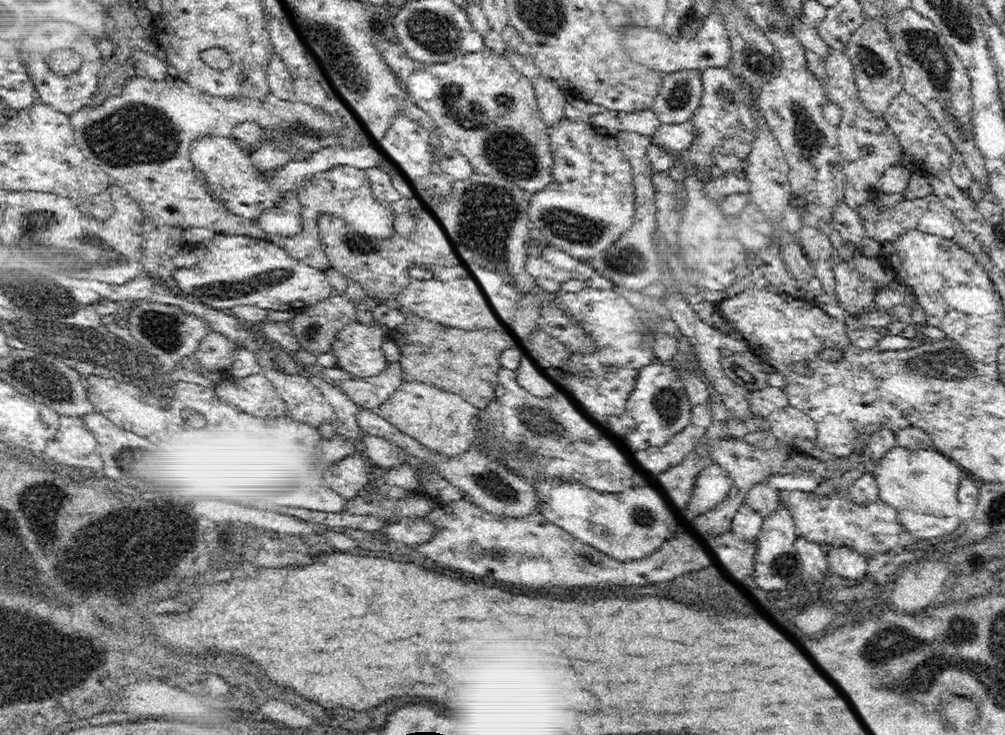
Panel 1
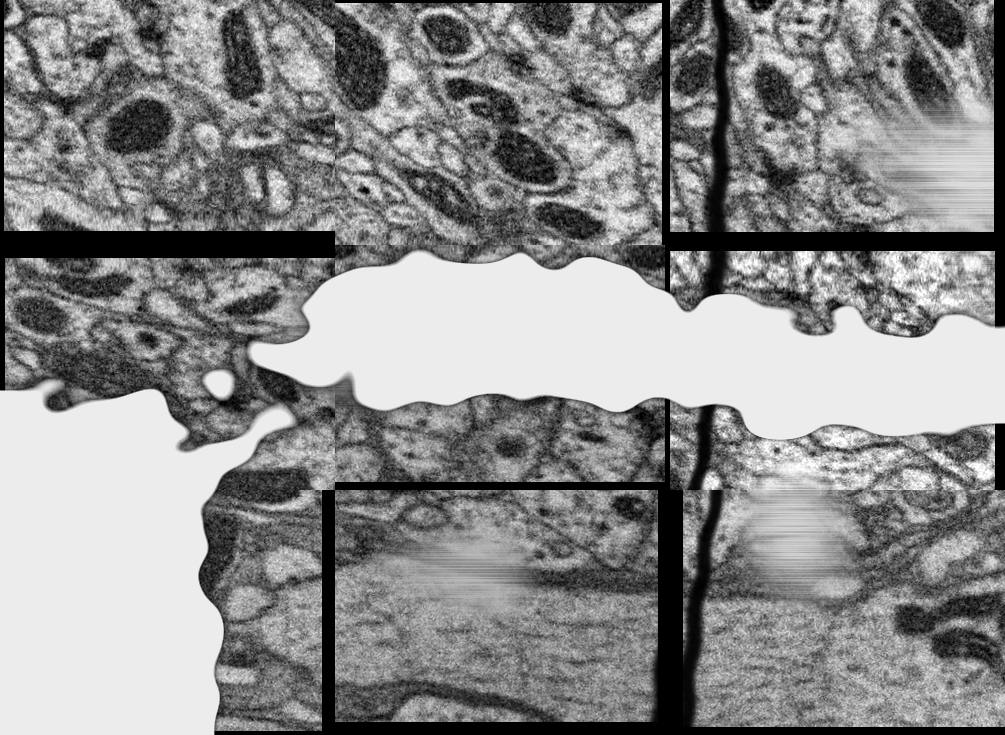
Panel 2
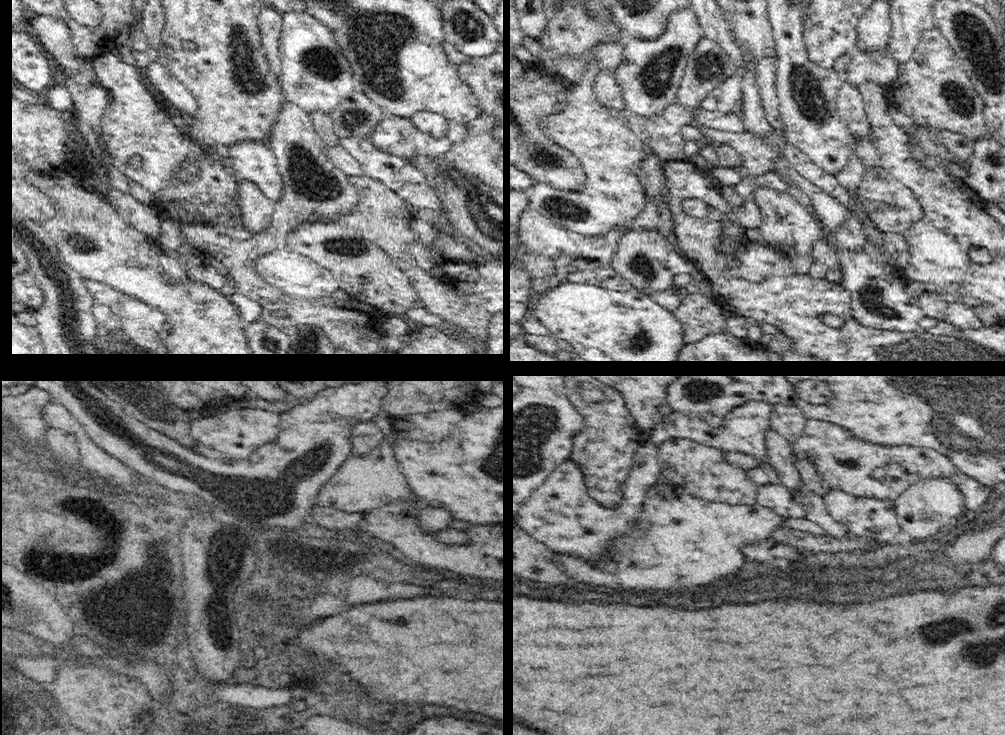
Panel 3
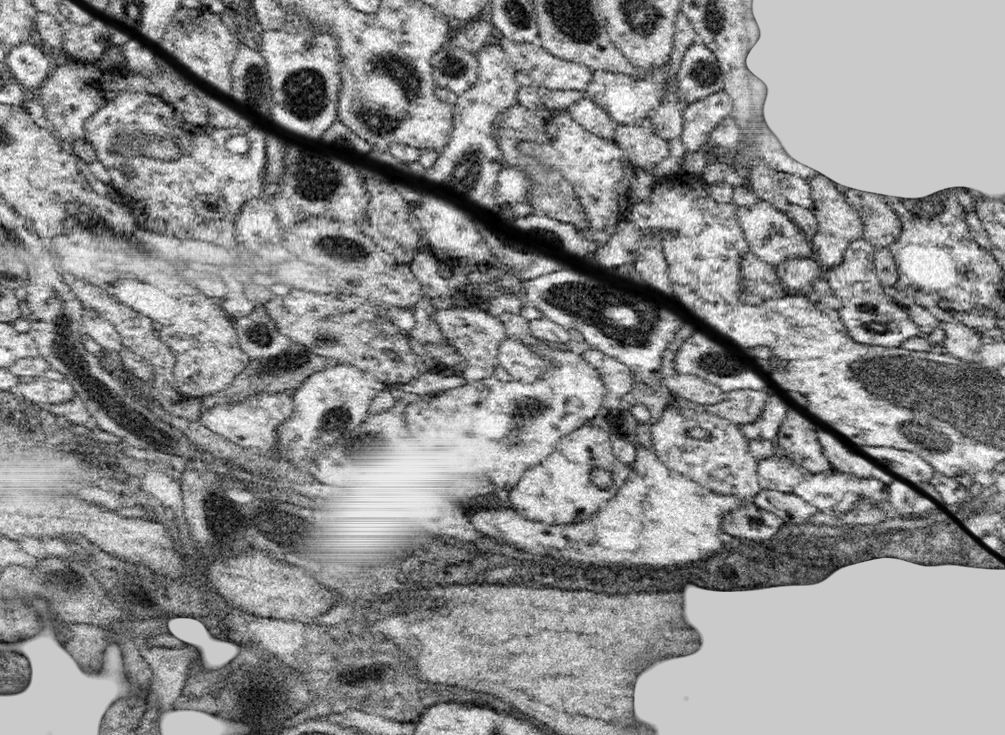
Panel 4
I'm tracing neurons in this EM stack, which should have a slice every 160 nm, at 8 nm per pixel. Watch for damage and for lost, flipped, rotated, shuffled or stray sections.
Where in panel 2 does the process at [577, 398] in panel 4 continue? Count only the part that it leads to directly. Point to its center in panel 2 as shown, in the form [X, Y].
[487, 466]

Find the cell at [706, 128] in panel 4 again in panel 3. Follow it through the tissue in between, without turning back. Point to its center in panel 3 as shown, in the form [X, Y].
[727, 97]

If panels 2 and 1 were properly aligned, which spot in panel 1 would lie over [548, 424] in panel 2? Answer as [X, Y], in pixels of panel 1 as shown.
[551, 423]

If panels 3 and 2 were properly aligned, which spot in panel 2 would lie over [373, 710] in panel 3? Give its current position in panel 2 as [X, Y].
[369, 684]

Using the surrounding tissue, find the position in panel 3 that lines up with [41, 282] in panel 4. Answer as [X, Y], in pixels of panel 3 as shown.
[49, 273]

